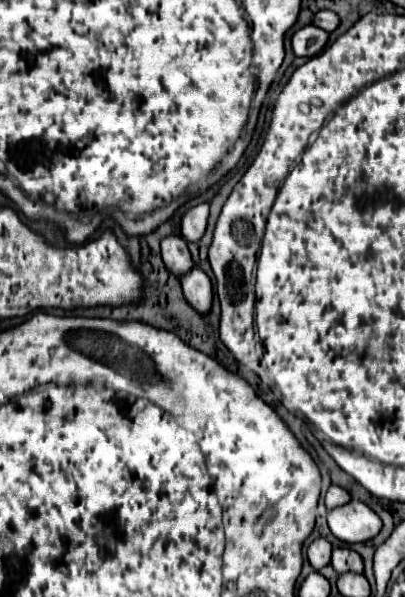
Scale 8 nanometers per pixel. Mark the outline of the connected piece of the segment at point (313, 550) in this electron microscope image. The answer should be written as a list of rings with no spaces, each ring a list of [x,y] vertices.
[[[322,537],[314,539],[308,545],[308,561],[310,561],[310,565],[314,569],[322,569],[324,565],[328,565],[330,563],[330,555],[332,555],[332,545]]]

